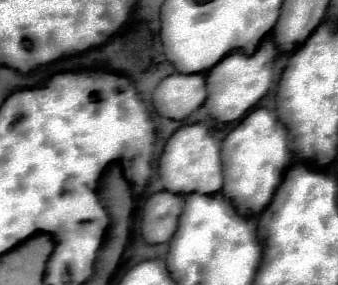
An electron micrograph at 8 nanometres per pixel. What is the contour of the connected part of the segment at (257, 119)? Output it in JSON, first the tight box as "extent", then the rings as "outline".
{"extent":[221,108,291,214],"outline":[[[255,108],[249,112],[223,140],[221,156],[225,178],[221,194],[227,194],[227,198],[235,202],[239,214],[259,214],[265,210],[271,202],[271,194],[275,194],[287,166],[291,164],[287,130],[279,122],[277,112],[267,108]]]}

